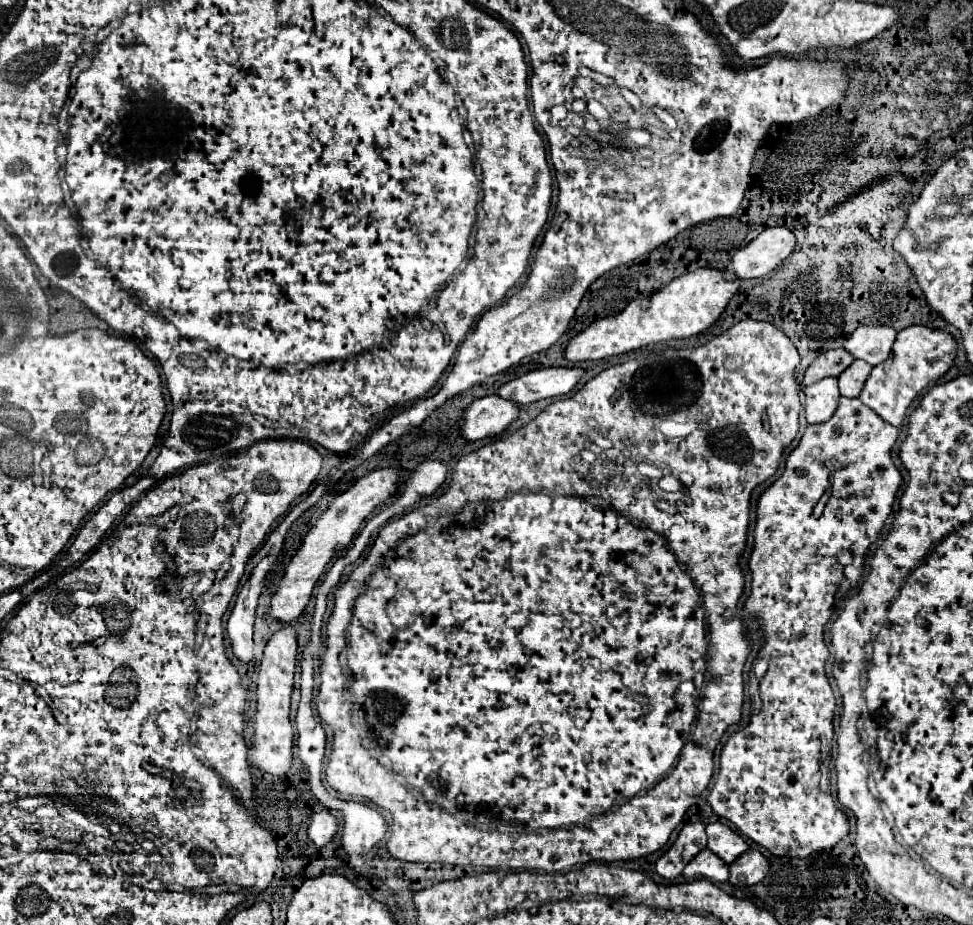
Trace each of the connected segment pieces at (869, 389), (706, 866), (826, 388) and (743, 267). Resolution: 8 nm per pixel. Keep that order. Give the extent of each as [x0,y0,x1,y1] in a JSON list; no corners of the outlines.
[[859,325,957,427],[683,849,729,881],[803,377,841,425],[723,227,795,281]]

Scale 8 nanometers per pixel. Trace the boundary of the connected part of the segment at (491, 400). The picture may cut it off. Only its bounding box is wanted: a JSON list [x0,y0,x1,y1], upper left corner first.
[459,395,519,441]

